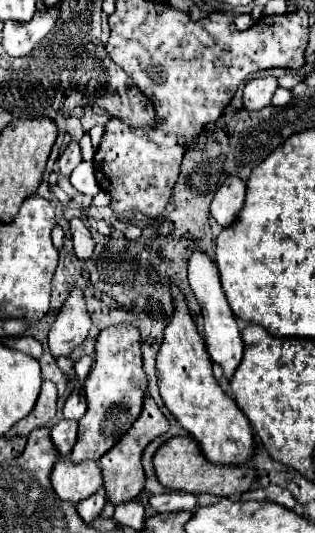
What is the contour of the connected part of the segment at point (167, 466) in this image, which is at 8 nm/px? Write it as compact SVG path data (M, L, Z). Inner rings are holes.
M189 435L171 437L169 441L165 441L153 455L153 467L163 487L171 491L185 491L185 493L195 493L195 495L211 493L217 497L231 497L231 495L241 495L249 491L251 485L255 483L255 471L247 465L227 467L227 465L215 465L215 463L205 461L199 445Z

